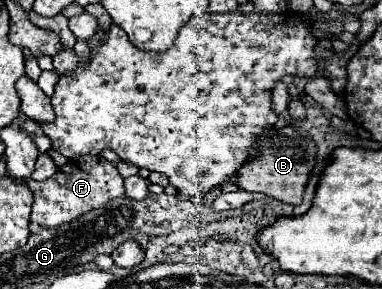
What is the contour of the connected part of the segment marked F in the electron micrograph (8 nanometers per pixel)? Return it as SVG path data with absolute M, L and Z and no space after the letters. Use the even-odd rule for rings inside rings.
M82 155L76 159L70 159L66 165L58 167L58 171L46 179L46 181L26 181L28 189L34 193L34 205L32 205L32 223L40 227L60 227L64 223L70 223L84 213L102 207L114 197L124 195L124 179L118 173L116 165L106 161L104 157L96 155Z

